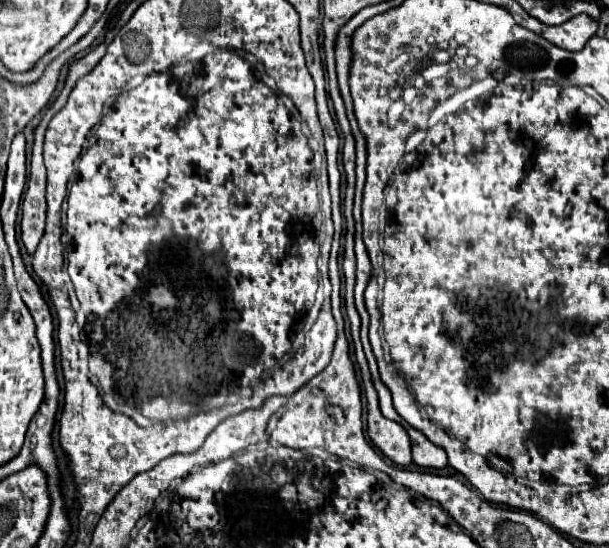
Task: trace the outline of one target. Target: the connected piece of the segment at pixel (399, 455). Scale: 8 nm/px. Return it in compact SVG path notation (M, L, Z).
M355 346L355 356L361 368L365 396L367 396L367 434L371 442L397 466L409 466L411 460L411 442L405 428L393 420L387 420L377 402L377 392L371 382L367 358L363 354L363 346Z

